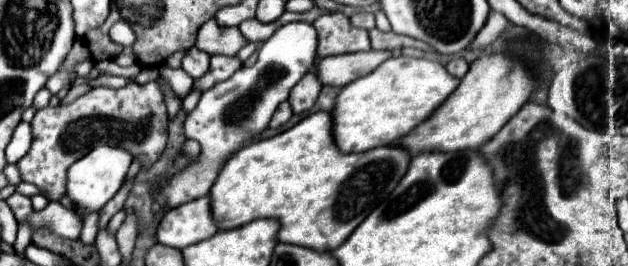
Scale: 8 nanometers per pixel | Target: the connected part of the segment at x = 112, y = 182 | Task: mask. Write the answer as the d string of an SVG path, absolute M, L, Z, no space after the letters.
M100 145L92 149L86 157L76 161L72 169L68 169L68 191L66 193L78 205L78 215L86 211L100 211L124 183L130 163L132 163L132 155L126 149L112 147L112 145Z

